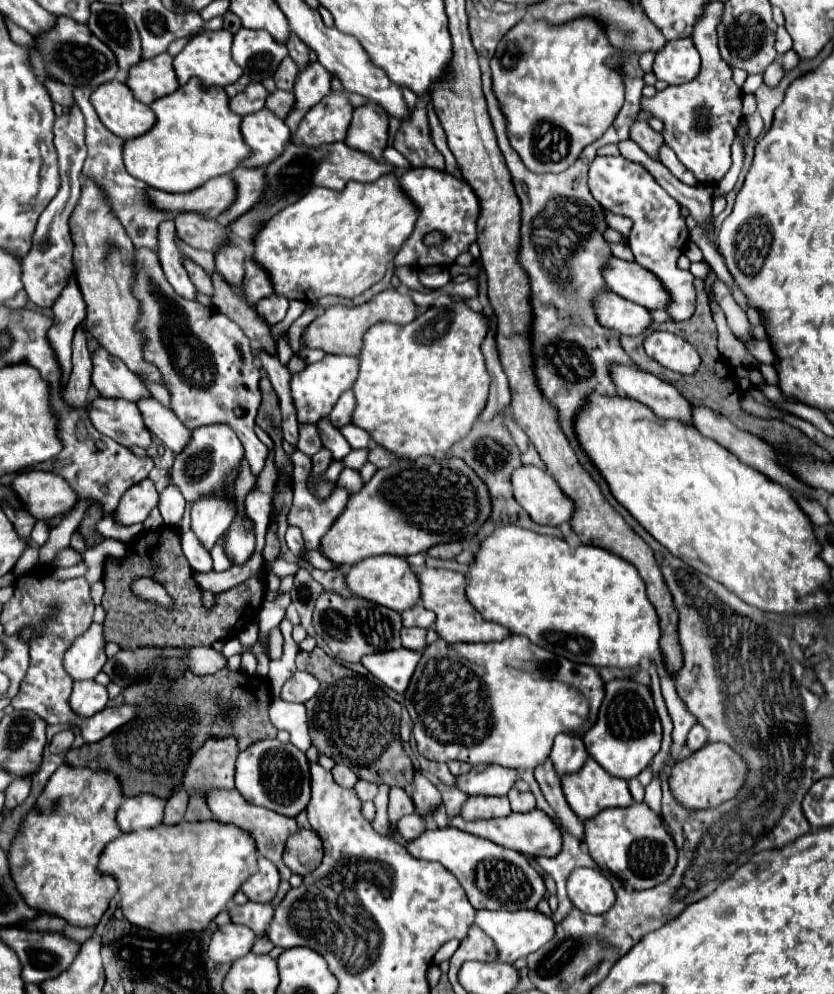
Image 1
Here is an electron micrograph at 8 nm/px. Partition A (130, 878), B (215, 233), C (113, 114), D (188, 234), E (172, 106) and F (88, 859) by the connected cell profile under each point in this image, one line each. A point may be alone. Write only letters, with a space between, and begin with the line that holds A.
A
B D
C
E
F

